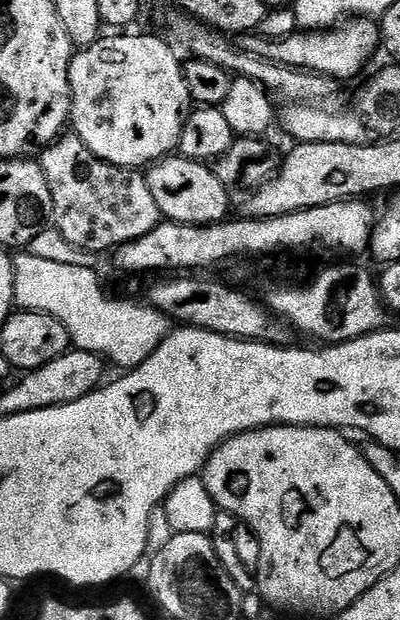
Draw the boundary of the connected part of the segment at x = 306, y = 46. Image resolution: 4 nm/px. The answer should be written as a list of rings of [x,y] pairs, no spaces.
[[[350,18],[337,26],[321,32],[298,30],[282,40],[266,40],[257,34],[241,37],[240,47],[245,52],[283,64],[289,68],[302,68],[305,72],[318,72],[333,76],[339,82],[350,80],[377,52],[380,52],[382,34],[379,25],[370,18]]]

